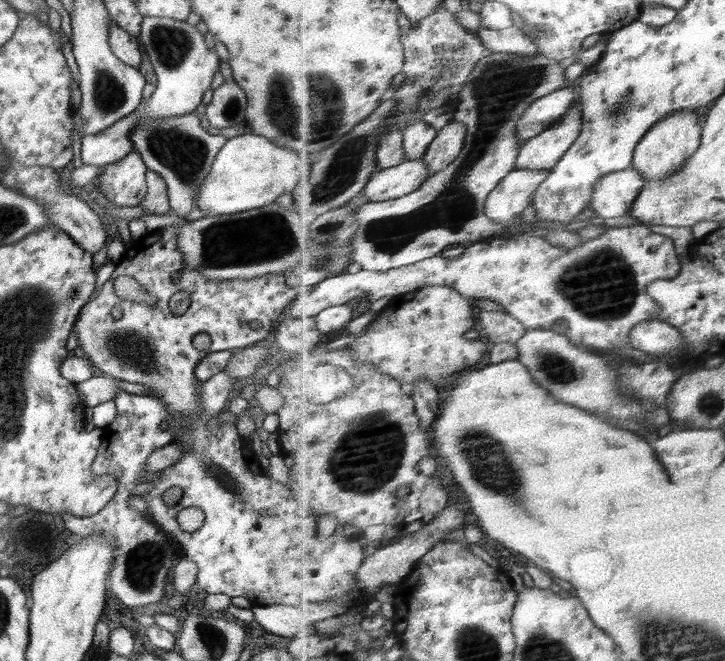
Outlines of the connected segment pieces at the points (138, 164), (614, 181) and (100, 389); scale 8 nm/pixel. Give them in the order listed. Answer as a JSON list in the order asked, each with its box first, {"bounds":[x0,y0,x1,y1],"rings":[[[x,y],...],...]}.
[{"bounds":[98,149,147,207],"rings":[[[132,149],[99,174],[98,189],[115,207],[140,207],[147,194],[146,171],[140,153]]]},{"bounds":[592,166,649,219],"rings":[[[634,166],[612,172],[600,180],[592,208],[603,219],[629,216],[648,184],[649,179]]]},{"bounds":[76,375,121,407],"rings":[[[108,375],[93,376],[76,385],[80,401],[86,407],[94,407],[102,402],[113,400],[121,390],[116,379]]]}]

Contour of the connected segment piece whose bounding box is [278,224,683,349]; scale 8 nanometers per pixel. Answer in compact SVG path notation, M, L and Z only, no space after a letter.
M646 224L608 227L596 239L582 239L579 248L572 251L552 246L545 238L539 236L524 235L516 239L477 242L467 246L467 252L460 258L449 259L439 255L388 272L374 272L363 268L358 274L342 272L332 277L315 278L315 289L312 294L297 294L281 312L278 324L294 318L317 318L326 309L348 304L354 298L360 298L367 304L382 300L384 296L402 300L428 285L448 285L471 299L485 298L500 302L504 306L504 311L512 314L528 329L550 330L554 329L557 323L564 322L568 328L564 335L574 340L578 347L611 349L614 346L630 344L631 334L636 326L660 319L663 308L655 297L649 294L650 286L657 280L672 280L680 275L683 270L682 257L676 254L672 238L652 232Z

